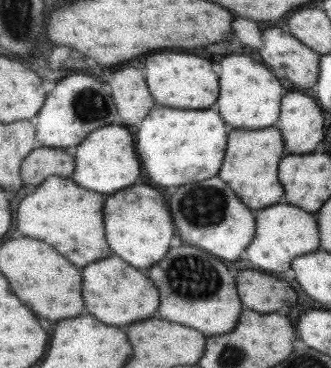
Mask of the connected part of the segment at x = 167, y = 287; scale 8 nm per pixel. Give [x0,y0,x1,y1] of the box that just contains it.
[148,247,242,336]

